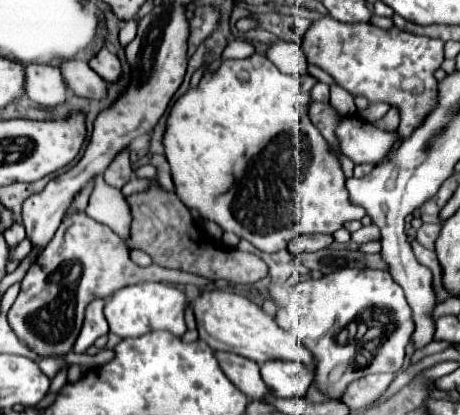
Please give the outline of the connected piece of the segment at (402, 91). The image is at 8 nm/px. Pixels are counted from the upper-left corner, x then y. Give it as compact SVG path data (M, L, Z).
M324 17L320 21L314 21L304 39L302 39L302 51L308 57L308 63L314 63L322 67L326 73L330 73L340 87L344 87L352 95L364 95L368 101L384 101L390 105L396 105L400 109L400 135L402 139L410 137L426 119L426 115L436 107L438 103L438 81L434 73L442 67L444 61L444 43L438 39L428 37L414 37L412 33L406 33L398 27L392 29L380 29L372 23L342 23L332 17Z

